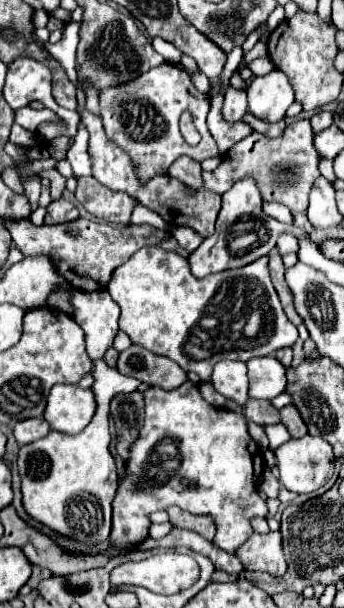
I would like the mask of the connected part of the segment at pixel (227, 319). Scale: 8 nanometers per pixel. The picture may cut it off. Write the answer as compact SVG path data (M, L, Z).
M143 247L115 269L107 291L121 307L119 329L129 333L135 345L173 359L183 371L197 373L201 381L209 381L217 361L273 355L277 349L293 347L297 330L303 341L310 337L304 324L295 327L285 317L269 277L269 255L245 267L197 279L179 253Z

